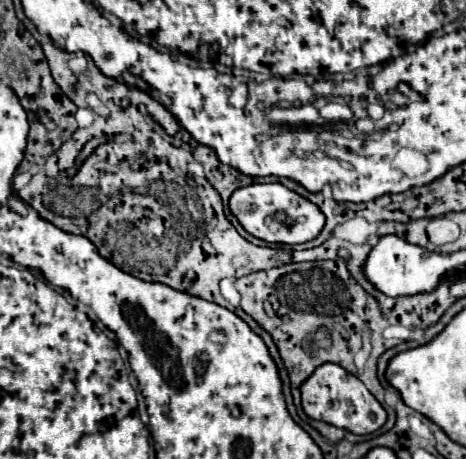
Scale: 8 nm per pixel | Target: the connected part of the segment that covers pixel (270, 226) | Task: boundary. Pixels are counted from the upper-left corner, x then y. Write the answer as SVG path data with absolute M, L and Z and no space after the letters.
M254 183L248 187L240 187L230 197L230 211L238 217L238 221L250 235L268 243L306 243L320 235L326 223L324 213L312 201L304 199L296 191L290 191L282 183Z

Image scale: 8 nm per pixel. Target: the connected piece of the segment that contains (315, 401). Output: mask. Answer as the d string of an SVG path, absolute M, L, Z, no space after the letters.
M334 363L320 365L314 375L302 385L302 407L308 417L332 423L356 435L368 435L378 431L386 423L386 411L378 399L366 389L366 385L346 369Z

